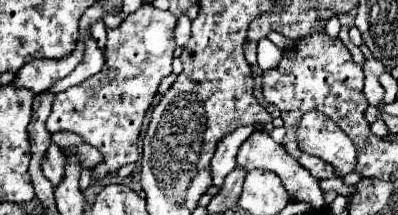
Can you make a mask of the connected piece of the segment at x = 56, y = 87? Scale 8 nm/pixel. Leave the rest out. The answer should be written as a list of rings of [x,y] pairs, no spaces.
[[[88,37],[88,45],[86,45],[86,51],[84,51],[84,59],[82,63],[64,79],[60,79],[58,83],[54,83],[46,93],[60,93],[60,91],[66,91],[68,87],[80,83],[82,79],[88,79],[92,75],[96,75],[104,65],[104,53],[98,49],[96,41],[92,37]]]

